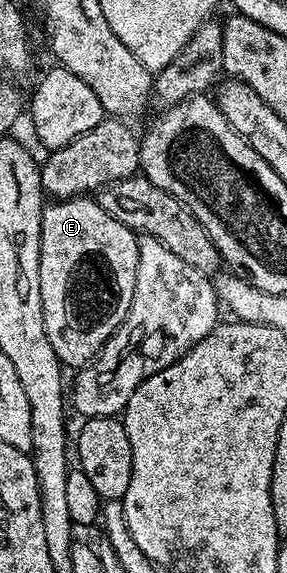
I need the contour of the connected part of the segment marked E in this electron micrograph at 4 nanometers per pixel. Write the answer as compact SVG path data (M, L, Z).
M87 195L56 200L45 207L40 235L40 289L46 338L54 346L61 365L79 370L100 353L106 341L116 333L130 310L138 270L138 236L118 222L95 199Z

